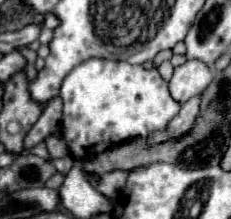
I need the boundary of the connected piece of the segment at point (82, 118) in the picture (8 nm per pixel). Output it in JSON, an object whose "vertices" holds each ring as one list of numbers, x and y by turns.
{"vertices":[[102,58,78,64,64,78,60,98,64,104,62,136,70,154,80,160,88,160,136,136,146,138,150,132,164,128,180,110,180,104,168,92,168,82,162,80,156,68,144,70,142,66]]}

